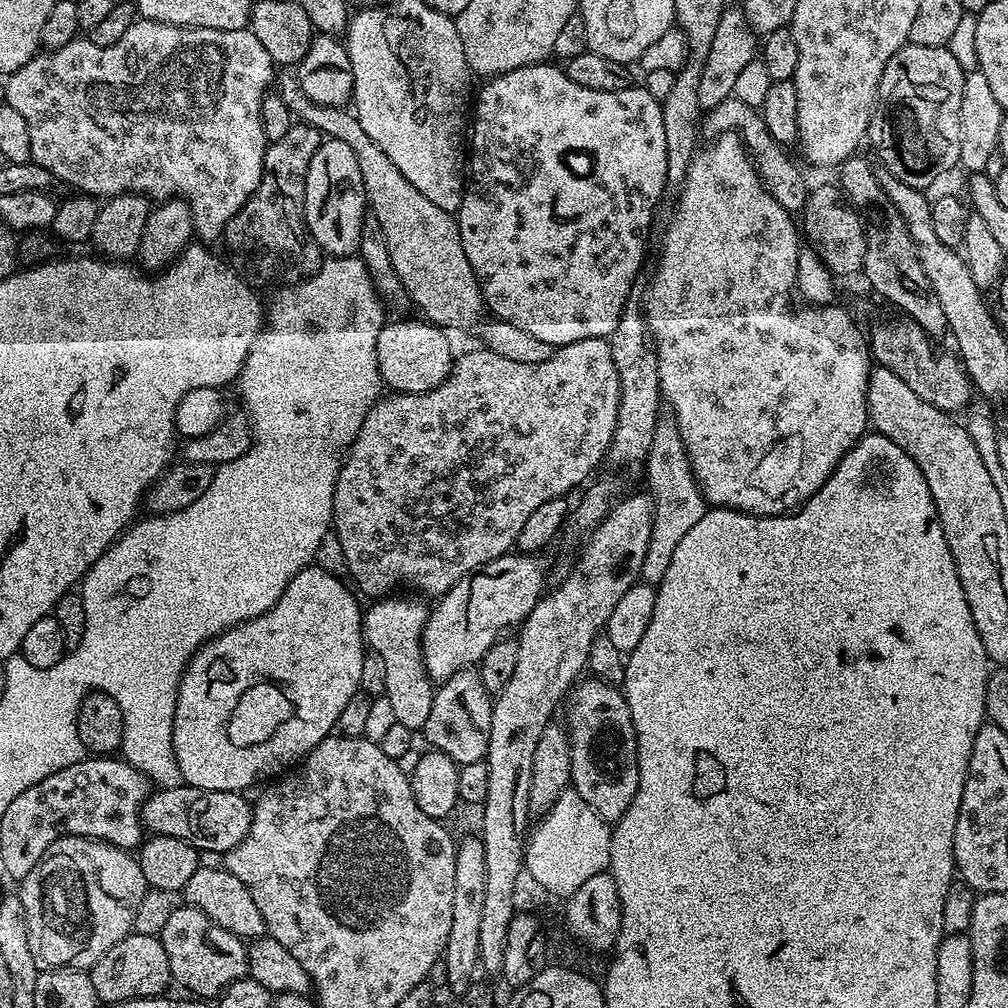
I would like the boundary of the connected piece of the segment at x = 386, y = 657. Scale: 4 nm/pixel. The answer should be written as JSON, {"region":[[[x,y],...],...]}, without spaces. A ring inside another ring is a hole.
{"region":[[[392,594],[387,598],[377,599],[367,605],[363,613],[364,622],[364,642],[370,649],[371,655],[382,660],[383,669],[386,670],[384,697],[390,700],[391,709],[394,710],[394,718],[397,724],[406,726],[413,730],[423,729],[426,718],[430,718],[430,706],[434,702],[434,681],[428,676],[428,671],[424,665],[424,627],[428,621],[429,605],[424,605],[425,601],[420,598],[407,600],[404,594]]]}

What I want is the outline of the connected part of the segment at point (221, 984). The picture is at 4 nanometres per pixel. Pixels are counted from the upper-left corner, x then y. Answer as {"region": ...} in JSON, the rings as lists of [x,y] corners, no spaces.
{"region":[[[191,906],[173,907],[166,926],[159,934],[162,946],[166,950],[166,959],[170,961],[170,974],[173,981],[185,988],[185,993],[196,998],[219,997],[230,982],[241,980],[248,975],[248,950],[245,941],[239,936],[222,930],[202,910]]]}

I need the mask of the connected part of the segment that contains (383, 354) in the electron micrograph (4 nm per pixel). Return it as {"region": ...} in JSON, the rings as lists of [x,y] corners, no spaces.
{"region":[[[415,319],[412,322],[385,323],[375,342],[375,358],[383,387],[393,393],[429,392],[442,386],[452,371],[454,351],[446,338],[447,333],[428,321]]]}

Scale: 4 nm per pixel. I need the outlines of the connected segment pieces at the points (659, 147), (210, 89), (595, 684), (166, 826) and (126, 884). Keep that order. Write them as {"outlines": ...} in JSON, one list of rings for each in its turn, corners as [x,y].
{"outlines":[[[[552,62],[522,66],[518,70],[510,70],[501,76],[493,76],[485,84],[488,85],[477,96],[475,93],[474,107],[470,112],[472,119],[470,124],[470,175],[466,180],[462,206],[458,213],[458,223],[460,237],[462,238],[462,250],[466,250],[466,258],[470,258],[470,266],[474,270],[477,280],[480,281],[480,292],[484,296],[487,311],[489,313],[492,312],[491,315],[495,319],[510,322],[510,326],[518,326],[518,330],[526,330],[526,334],[534,334],[534,338],[553,346],[573,344],[582,338],[611,337],[612,331],[618,326],[618,318],[626,306],[628,296],[637,287],[636,275],[639,274],[640,267],[644,264],[644,243],[648,240],[648,227],[652,224],[652,215],[655,214],[656,207],[660,204],[660,199],[665,199],[666,196],[664,191],[668,181],[666,178],[666,134],[662,127],[661,101],[656,100],[642,86],[633,86],[626,90],[586,90],[586,86],[578,86],[578,82],[570,82],[570,78],[565,74],[563,67],[557,66]]],[[[143,18],[114,42],[114,46],[94,46],[87,38],[77,38],[66,46],[41,51],[33,56],[26,66],[22,66],[11,76],[7,77],[4,88],[6,102],[26,118],[26,127],[30,129],[31,163],[50,170],[50,174],[57,180],[65,180],[73,184],[75,191],[97,198],[121,196],[124,192],[138,192],[142,196],[156,202],[163,202],[173,198],[185,200],[192,211],[192,226],[195,235],[201,241],[219,241],[224,235],[224,227],[246,206],[246,202],[258,190],[258,182],[264,173],[264,152],[268,149],[269,140],[263,132],[262,104],[268,95],[277,75],[277,65],[273,64],[270,54],[266,54],[262,42],[254,38],[248,28],[242,30],[210,30],[209,28],[183,28],[173,24],[163,24]]],[[[589,679],[584,688],[588,700],[576,701],[567,720],[570,742],[571,787],[610,826],[626,814],[638,790],[638,746],[636,731],[623,691],[599,680]]],[[[162,788],[153,791],[140,809],[140,819],[149,833],[170,838],[182,838],[201,853],[223,854],[238,846],[250,830],[252,804],[247,795],[201,788]]],[[[63,836],[48,847],[34,870],[30,870],[30,874],[19,881],[18,888],[30,954],[34,956],[37,969],[45,972],[51,968],[93,968],[98,958],[110,950],[110,946],[122,942],[122,938],[132,932],[138,902],[142,902],[149,886],[146,878],[142,878],[139,859],[131,851],[103,844],[100,840]]]]}

